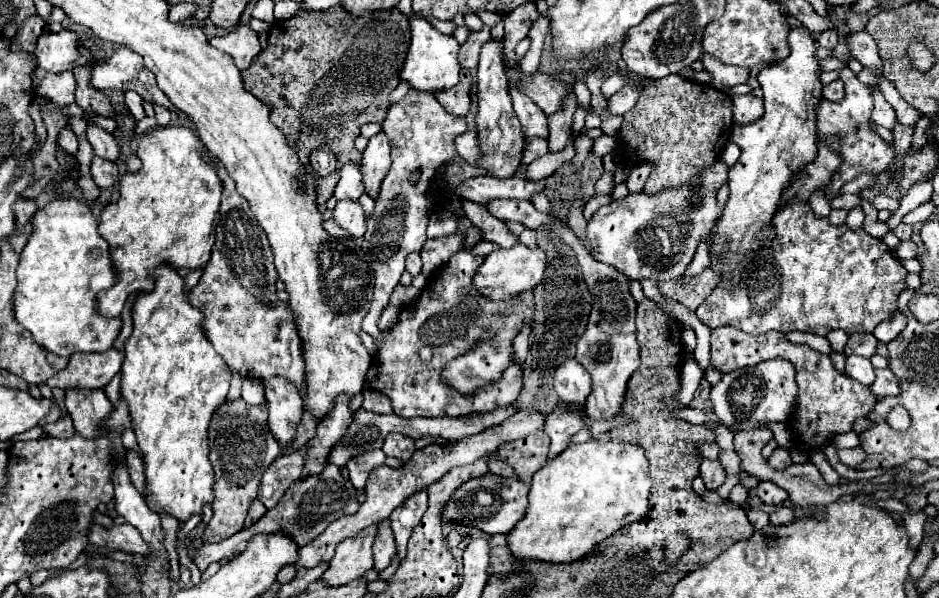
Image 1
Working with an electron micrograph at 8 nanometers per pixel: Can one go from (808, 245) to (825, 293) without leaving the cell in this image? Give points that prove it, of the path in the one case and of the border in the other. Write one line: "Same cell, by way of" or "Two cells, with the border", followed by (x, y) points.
Same cell, by way of (805, 256), (815, 264), (815, 297)

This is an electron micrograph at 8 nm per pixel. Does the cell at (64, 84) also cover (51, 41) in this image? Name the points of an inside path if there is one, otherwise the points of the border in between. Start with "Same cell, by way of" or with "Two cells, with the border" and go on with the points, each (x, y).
Two cells, with the border (37, 67), (43, 68), (45, 71), (54, 74), (72, 71)

